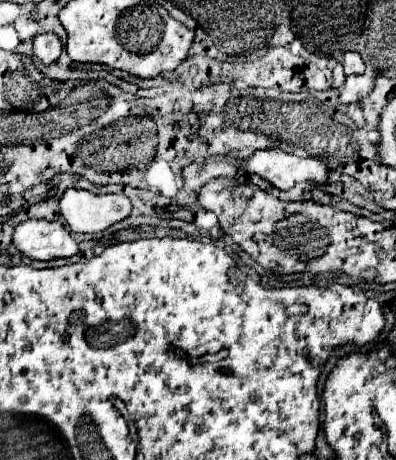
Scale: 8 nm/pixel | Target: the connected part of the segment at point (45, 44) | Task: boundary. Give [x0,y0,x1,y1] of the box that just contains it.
[33,33,63,65]

